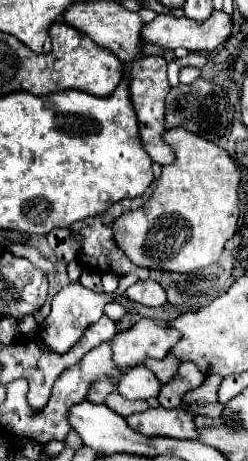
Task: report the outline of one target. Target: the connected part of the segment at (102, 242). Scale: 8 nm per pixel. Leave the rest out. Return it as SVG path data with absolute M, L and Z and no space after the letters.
M151 185L149 191L147 191L143 197L139 197L139 199L125 199L125 201L119 201L119 203L115 203L105 215L97 215L95 219L87 219L87 221L81 221L81 223L73 223L73 227L69 227L73 235L79 235L79 237L81 237L81 245L79 245L79 251L77 251L77 259L79 259L79 263L81 263L83 267L89 267L89 269L99 271L99 273L111 271L111 273L115 273L115 275L119 275L119 277L121 277L121 275L127 275L127 273L133 273L133 271L137 269L137 267L125 257L125 253L117 247L117 243L115 243L115 239L113 239L113 223L115 223L115 219L121 217L125 211L139 209L139 207L149 199L149 195L153 193L153 189L155 189L155 185Z

